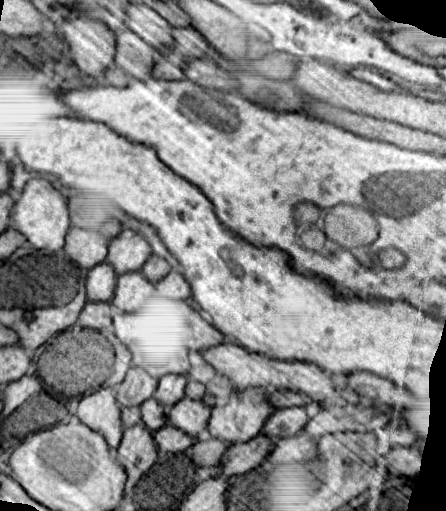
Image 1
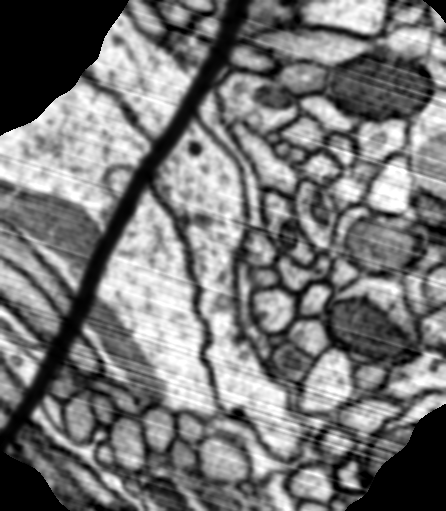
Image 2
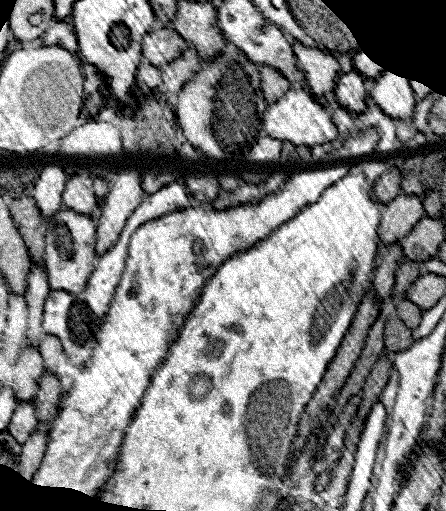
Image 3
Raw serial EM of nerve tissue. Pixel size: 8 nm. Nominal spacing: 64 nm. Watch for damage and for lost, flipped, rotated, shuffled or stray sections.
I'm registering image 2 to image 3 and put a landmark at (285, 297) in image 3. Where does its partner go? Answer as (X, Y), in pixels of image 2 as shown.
(128, 280)

